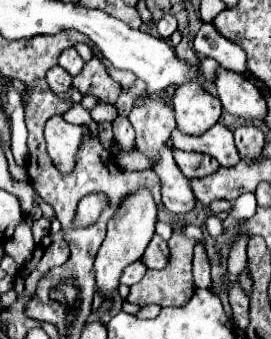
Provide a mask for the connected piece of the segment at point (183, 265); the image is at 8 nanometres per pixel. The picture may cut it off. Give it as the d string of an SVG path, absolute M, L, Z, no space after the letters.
M174 222L174 234L168 242L170 246L170 264L164 270L148 270L146 276L140 280L140 284L134 284L130 288L128 294L128 302L138 304L138 306L146 306L146 304L160 304L160 306L184 306L192 294L194 294L194 286L192 286L192 250L194 250L194 240L186 238L180 234L180 226L182 222Z

